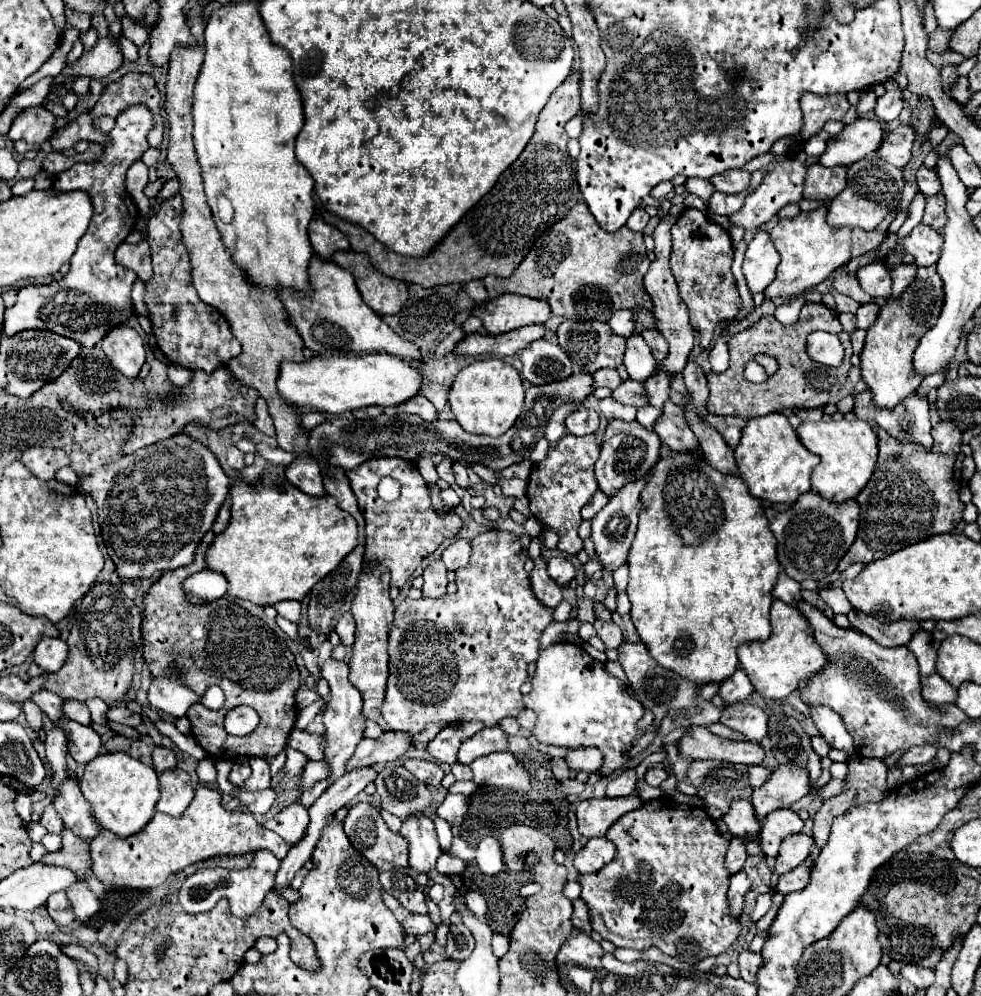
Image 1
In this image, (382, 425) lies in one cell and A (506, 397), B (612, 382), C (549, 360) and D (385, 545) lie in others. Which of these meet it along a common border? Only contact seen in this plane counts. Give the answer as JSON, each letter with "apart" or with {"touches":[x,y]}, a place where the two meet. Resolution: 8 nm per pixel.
{"A":{"touches":[493,435]},"B":{"touches":[591,381]},"C":{"touches":[553,381]},"D":{"touches":[383,457]}}

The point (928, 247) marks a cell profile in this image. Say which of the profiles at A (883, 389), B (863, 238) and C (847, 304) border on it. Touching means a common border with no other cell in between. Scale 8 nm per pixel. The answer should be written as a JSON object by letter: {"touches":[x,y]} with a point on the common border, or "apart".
{"A":{"touches":[926,266]},"B":"apart","C":"apart"}

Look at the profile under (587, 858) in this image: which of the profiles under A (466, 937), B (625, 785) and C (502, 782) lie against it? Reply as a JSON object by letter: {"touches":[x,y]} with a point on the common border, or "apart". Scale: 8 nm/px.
{"A":"apart","B":"apart","C":"apart"}

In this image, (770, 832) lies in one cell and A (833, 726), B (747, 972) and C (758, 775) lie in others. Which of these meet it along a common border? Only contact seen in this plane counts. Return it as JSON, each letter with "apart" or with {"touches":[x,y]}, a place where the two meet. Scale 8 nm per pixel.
{"A":"apart","B":"apart","C":"apart"}

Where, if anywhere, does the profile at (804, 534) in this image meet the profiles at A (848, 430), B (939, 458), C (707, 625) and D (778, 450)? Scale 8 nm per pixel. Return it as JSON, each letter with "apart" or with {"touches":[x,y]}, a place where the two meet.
{"A":{"touches":[830,500]},"B":{"touches":[856,532]},"C":{"touches":[775,538]},"D":{"touches":[800,496]}}

